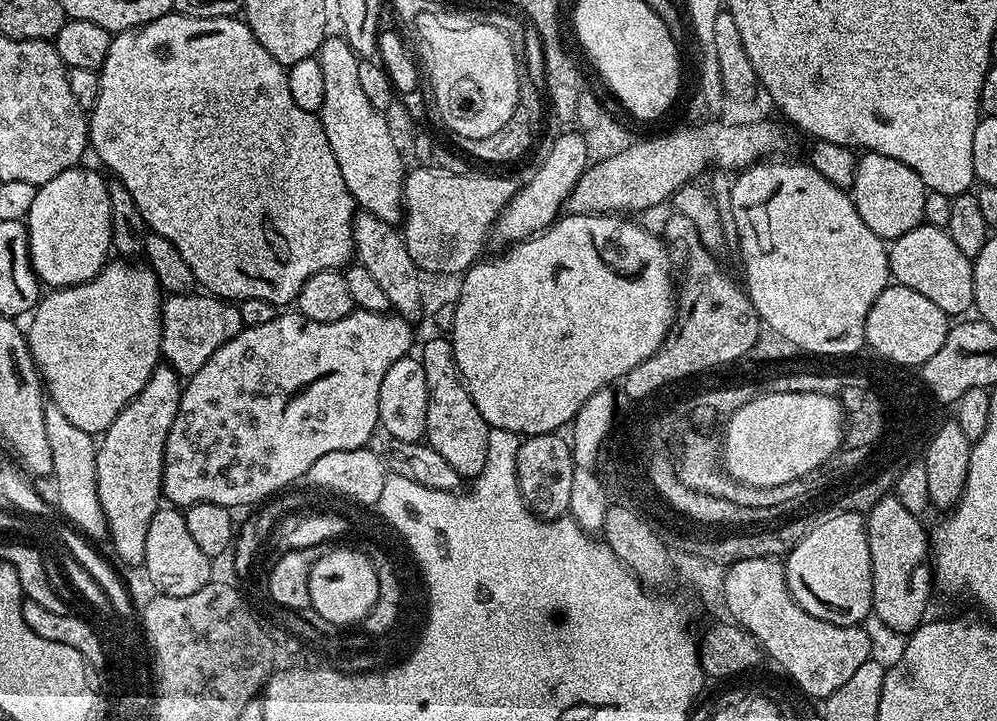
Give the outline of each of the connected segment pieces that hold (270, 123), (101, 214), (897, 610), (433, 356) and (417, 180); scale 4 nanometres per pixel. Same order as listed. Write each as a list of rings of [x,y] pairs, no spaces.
[[[173,10],[167,16],[143,24],[141,28],[115,33],[110,50],[106,53],[106,62],[98,71],[98,102],[90,109],[88,116],[91,151],[96,151],[97,158],[109,168],[108,172],[126,186],[145,225],[151,231],[162,234],[162,238],[174,242],[178,254],[186,258],[186,266],[190,266],[196,284],[205,293],[229,302],[262,298],[277,306],[291,305],[300,295],[306,278],[322,270],[343,270],[353,263],[352,219],[356,216],[358,205],[350,190],[346,190],[342,170],[338,170],[338,158],[334,158],[334,150],[330,150],[330,142],[326,142],[326,130],[322,130],[317,113],[302,110],[302,106],[297,106],[294,98],[290,98],[285,65],[266,54],[243,19],[230,16],[198,18]]]
[[[84,167],[71,168],[39,185],[26,217],[32,268],[41,285],[52,290],[92,280],[109,263],[113,251],[105,177]]]
[[[894,494],[884,496],[866,514],[868,525],[868,545],[870,546],[870,566],[872,567],[872,612],[892,632],[911,634],[915,628],[925,623],[924,611],[928,599],[934,593],[934,569],[930,563],[930,536],[924,532],[925,521],[910,514],[906,506]]]
[[[433,334],[424,345],[418,348],[420,365],[426,370],[426,386],[428,387],[428,409],[426,410],[426,426],[422,429],[426,442],[462,478],[475,478],[482,474],[482,466],[486,466],[486,450],[488,449],[488,423],[478,414],[478,406],[474,406],[474,398],[470,398],[468,387],[460,379],[454,362],[454,346],[451,339],[444,334]]]
[[[413,167],[404,177],[402,231],[410,258],[421,273],[463,274],[481,259],[484,239],[493,231],[496,219],[516,195],[517,181],[504,176],[451,176],[435,168]]]

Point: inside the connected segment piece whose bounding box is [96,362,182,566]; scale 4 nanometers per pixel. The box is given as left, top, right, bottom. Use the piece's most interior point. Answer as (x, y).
(130, 454)

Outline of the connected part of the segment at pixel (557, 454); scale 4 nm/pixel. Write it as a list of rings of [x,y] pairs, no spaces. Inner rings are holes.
[[[555,432],[529,436],[519,441],[516,450],[516,477],[528,508],[542,520],[561,519],[571,506],[575,464],[572,445]]]

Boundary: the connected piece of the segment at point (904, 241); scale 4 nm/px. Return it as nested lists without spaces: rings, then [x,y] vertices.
[[[926,223],[891,241],[888,248],[891,279],[910,290],[918,290],[922,298],[930,298],[930,302],[934,302],[934,306],[938,306],[938,310],[950,318],[960,318],[973,311],[976,299],[972,265],[970,257],[954,246],[954,238],[950,238],[947,230]]]

